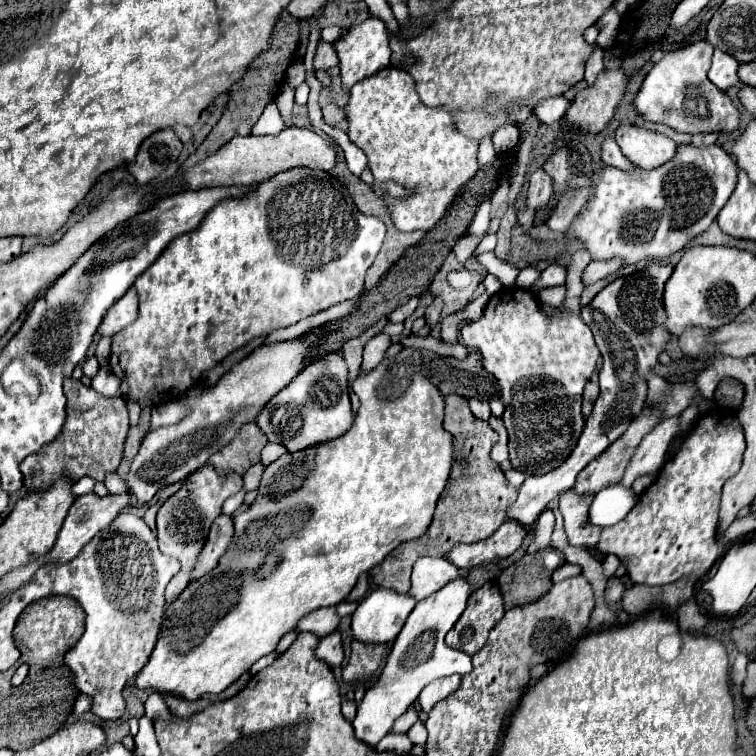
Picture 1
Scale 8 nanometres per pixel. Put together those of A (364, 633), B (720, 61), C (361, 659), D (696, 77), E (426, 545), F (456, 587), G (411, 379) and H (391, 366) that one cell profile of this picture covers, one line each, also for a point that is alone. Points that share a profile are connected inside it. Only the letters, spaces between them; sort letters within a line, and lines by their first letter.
A
B
C
D
E
F
G H

